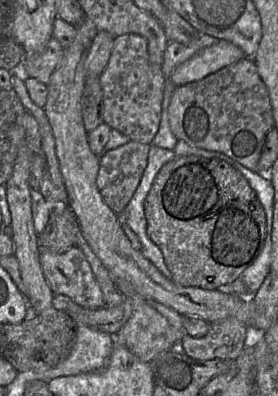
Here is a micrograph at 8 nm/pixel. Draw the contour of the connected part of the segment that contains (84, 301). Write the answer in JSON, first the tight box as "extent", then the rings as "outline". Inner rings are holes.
{"extent":[39,244,105,309],"outline":[[[39,244],[39,259],[43,274],[58,300],[70,301],[84,308],[99,309],[105,306],[104,297],[86,256],[77,246],[63,253],[54,253]]]}

